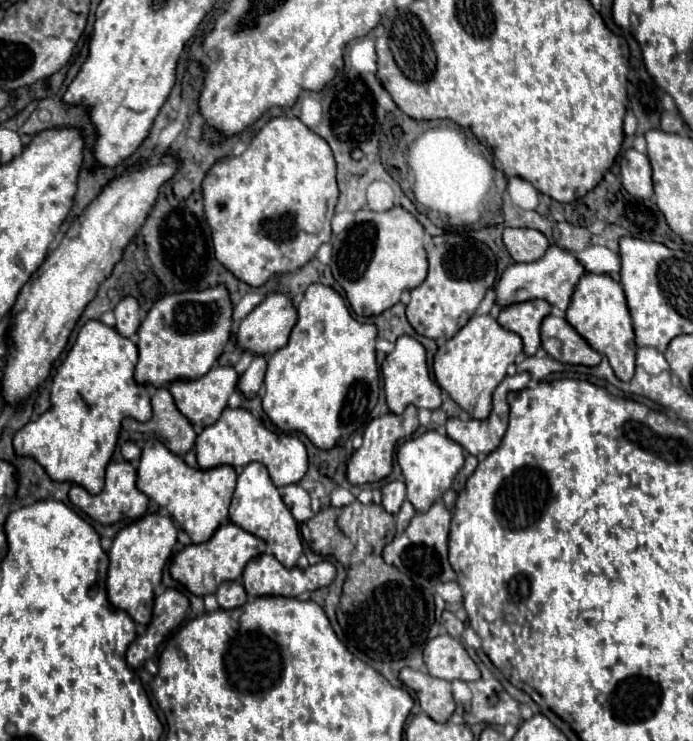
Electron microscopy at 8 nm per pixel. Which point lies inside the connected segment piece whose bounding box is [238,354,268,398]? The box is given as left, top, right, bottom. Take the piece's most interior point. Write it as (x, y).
(251, 381)

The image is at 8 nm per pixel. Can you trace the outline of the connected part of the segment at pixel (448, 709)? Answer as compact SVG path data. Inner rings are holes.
M402 668L400 680L410 690L416 692L422 712L426 712L436 722L450 720L456 704L454 704L448 680L434 678L430 674L424 674L424 672L412 670L412 668Z

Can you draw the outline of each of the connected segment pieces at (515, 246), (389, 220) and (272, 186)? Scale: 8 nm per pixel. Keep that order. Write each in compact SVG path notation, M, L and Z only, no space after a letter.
M504 228L504 244L516 262L534 262L550 246L548 238L534 228Z
M402 206L386 212L358 210L354 222L336 236L330 268L336 282L346 290L354 312L358 316L376 316L400 302L404 292L410 292L426 280L424 226Z
M276 116L252 138L248 148L232 160L218 160L204 178L204 214L212 230L216 258L242 282L262 286L274 274L302 268L314 258L320 244L330 240L330 220L338 202L336 160L322 136L316 136L298 118Z

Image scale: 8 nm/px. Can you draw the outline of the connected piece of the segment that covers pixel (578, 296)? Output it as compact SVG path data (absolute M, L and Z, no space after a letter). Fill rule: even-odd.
M584 274L572 294L572 302L566 310L566 320L572 328L600 354L606 354L616 376L624 382L632 380L636 366L636 336L632 328L630 310L622 286L608 274Z

